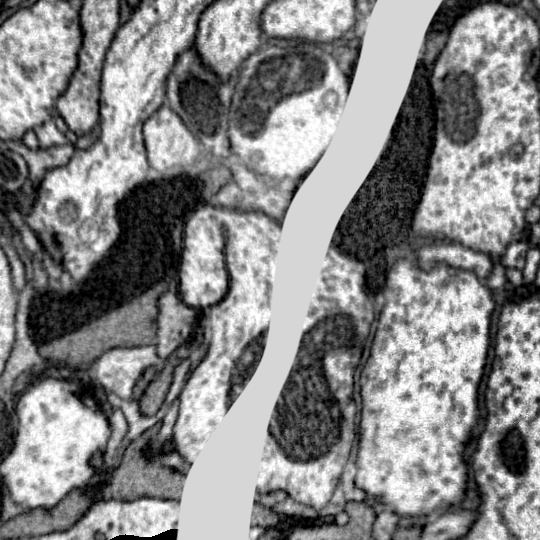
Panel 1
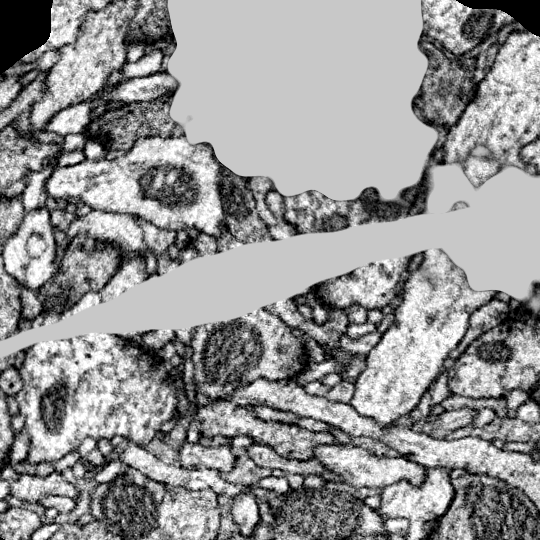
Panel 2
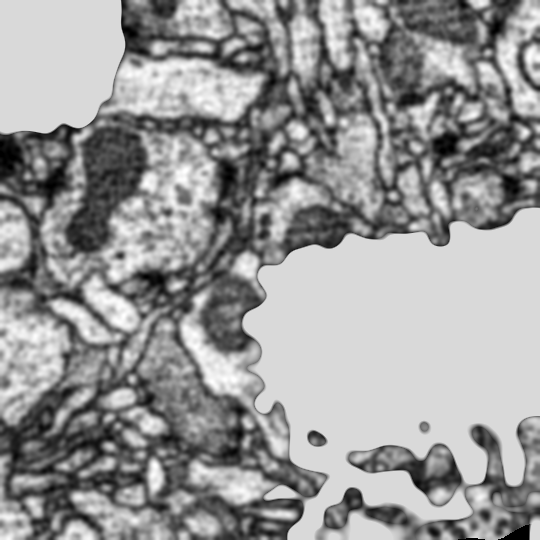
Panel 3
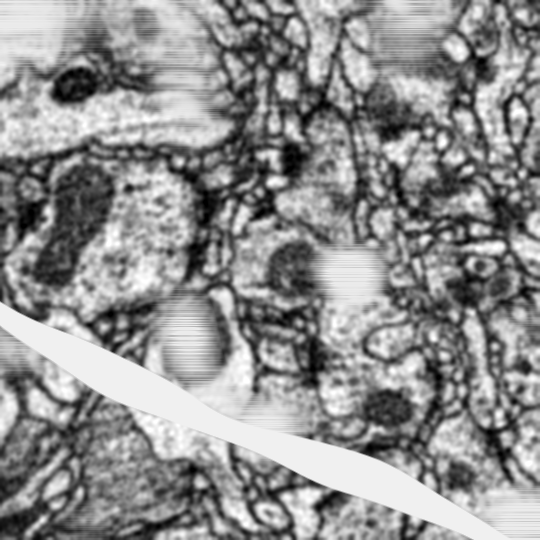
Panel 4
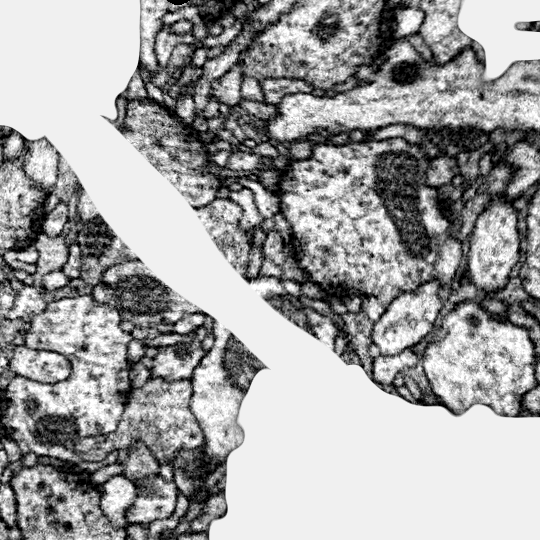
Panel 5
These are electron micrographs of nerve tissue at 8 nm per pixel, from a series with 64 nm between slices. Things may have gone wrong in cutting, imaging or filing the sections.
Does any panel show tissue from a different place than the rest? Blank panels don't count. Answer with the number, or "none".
1

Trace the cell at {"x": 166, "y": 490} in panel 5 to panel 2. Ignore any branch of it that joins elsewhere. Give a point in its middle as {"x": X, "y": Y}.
{"x": 32, "y": 195}

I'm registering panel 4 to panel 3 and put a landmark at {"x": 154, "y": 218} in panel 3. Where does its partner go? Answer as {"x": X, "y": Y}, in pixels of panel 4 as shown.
{"x": 124, "y": 255}

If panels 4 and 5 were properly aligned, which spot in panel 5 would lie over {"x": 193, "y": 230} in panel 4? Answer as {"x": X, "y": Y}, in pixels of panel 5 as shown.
{"x": 293, "y": 213}

